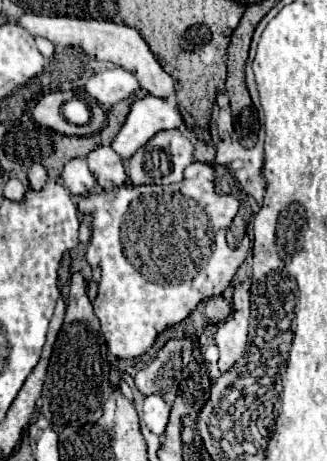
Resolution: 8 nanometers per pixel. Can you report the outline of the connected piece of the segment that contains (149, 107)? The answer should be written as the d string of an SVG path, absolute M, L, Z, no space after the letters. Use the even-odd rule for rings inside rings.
M147 95L131 103L127 119L111 147L123 159L129 159L157 131L173 129L179 125L181 125L181 115L175 105L171 105L167 99Z

